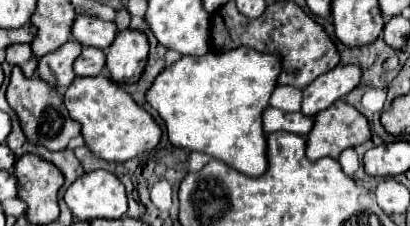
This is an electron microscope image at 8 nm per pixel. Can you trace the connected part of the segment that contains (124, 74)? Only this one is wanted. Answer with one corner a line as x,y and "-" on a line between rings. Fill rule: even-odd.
123,30
107,48
107,68
117,84
135,84
147,64
149,42
139,30

